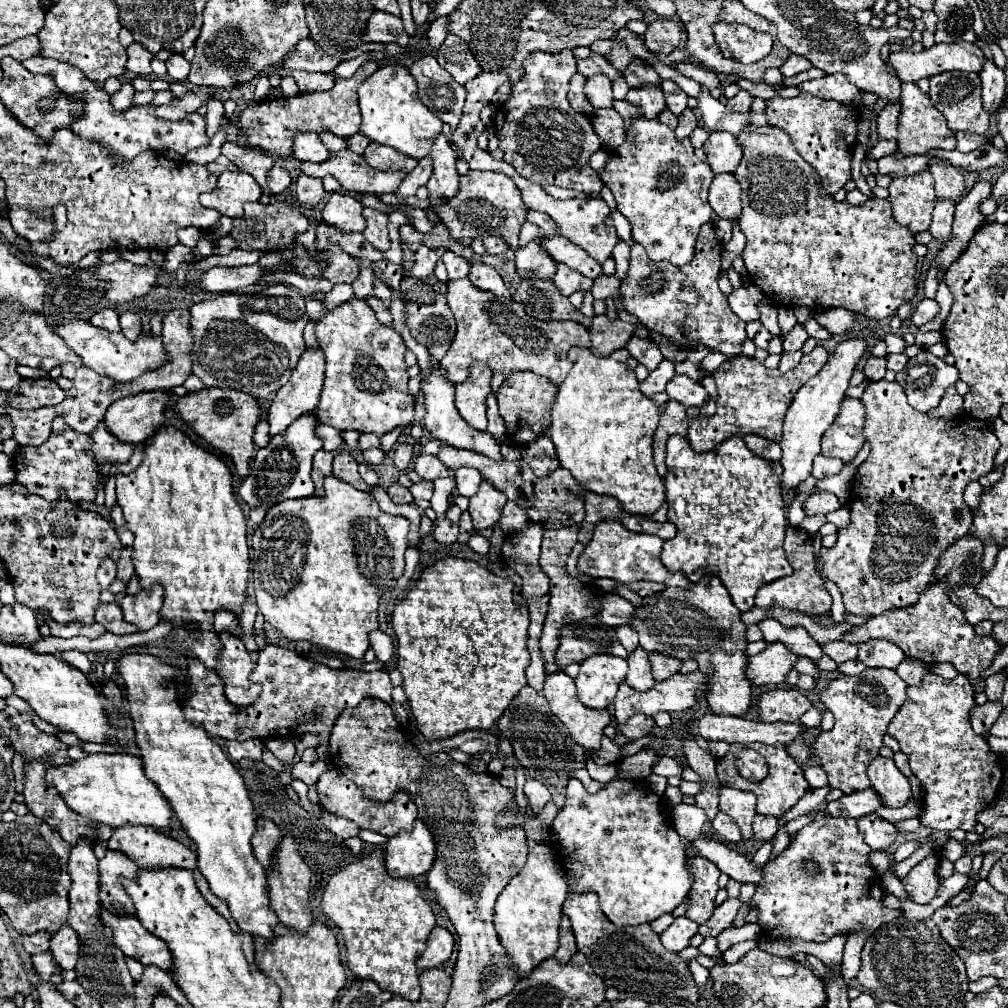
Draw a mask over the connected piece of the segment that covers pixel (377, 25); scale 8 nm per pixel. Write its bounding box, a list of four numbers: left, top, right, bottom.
[362,12,408,46]

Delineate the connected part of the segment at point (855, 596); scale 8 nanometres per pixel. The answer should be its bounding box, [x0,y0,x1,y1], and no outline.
[816,380,1000,616]

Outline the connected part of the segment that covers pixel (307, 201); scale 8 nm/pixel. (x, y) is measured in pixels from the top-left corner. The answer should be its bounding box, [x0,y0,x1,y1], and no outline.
[296,174,326,208]

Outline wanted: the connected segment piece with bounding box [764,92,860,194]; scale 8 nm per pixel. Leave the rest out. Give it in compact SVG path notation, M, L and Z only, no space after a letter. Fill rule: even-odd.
M800 92L796 98L770 98L766 100L766 118L770 126L786 132L796 152L818 172L820 184L828 194L836 194L852 178L850 160L856 148L858 134L858 110L852 104L834 100L820 100L812 94ZM850 138L850 142L846 140Z

